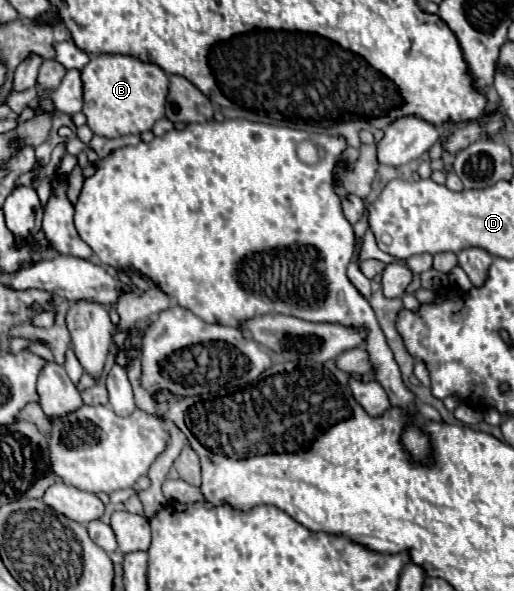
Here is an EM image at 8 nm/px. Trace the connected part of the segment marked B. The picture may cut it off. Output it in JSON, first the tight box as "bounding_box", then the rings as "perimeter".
{"bounding_box":[82,55,168,137],"perimeter":[[[92,55],[90,63],[82,69],[84,83],[84,115],[88,117],[88,125],[94,135],[100,137],[122,137],[122,135],[140,135],[150,131],[152,125],[164,117],[164,105],[168,95],[168,75],[152,63],[142,63],[128,55]]]}

